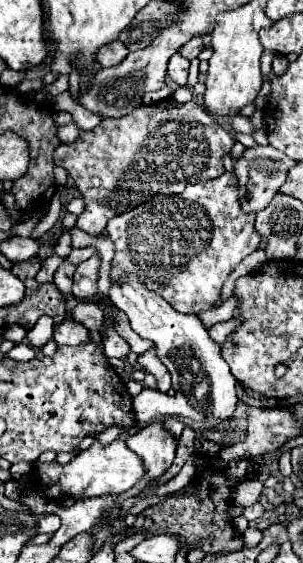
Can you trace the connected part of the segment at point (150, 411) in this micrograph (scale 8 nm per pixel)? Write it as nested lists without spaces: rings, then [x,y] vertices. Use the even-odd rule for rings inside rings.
[[[122,273],[118,279],[112,281],[108,299],[112,301],[112,305],[126,313],[130,327],[140,337],[150,339],[156,345],[156,349],[170,349],[170,353],[166,355],[178,355],[178,361],[182,361],[182,389],[176,391],[174,397],[168,397],[158,389],[148,387],[144,387],[142,393],[134,397],[134,415],[138,423],[148,425],[152,421],[180,417],[206,421],[206,429],[212,431],[236,431],[230,425],[222,425],[224,421],[234,419],[234,411],[238,405],[236,379],[232,377],[228,363],[220,357],[220,345],[210,339],[200,319],[196,315],[178,313],[158,293],[150,291],[144,285],[144,281],[134,273]]]

